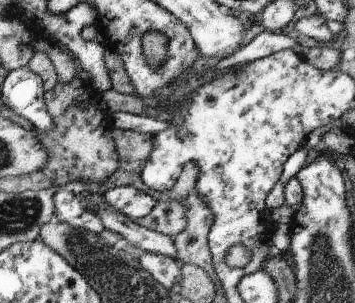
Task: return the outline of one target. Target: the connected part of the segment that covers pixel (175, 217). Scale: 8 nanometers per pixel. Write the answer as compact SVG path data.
M170 200L167 203L156 203L150 214L144 218L134 218L132 221L152 232L162 233L174 239L186 225L186 210L186 201Z

